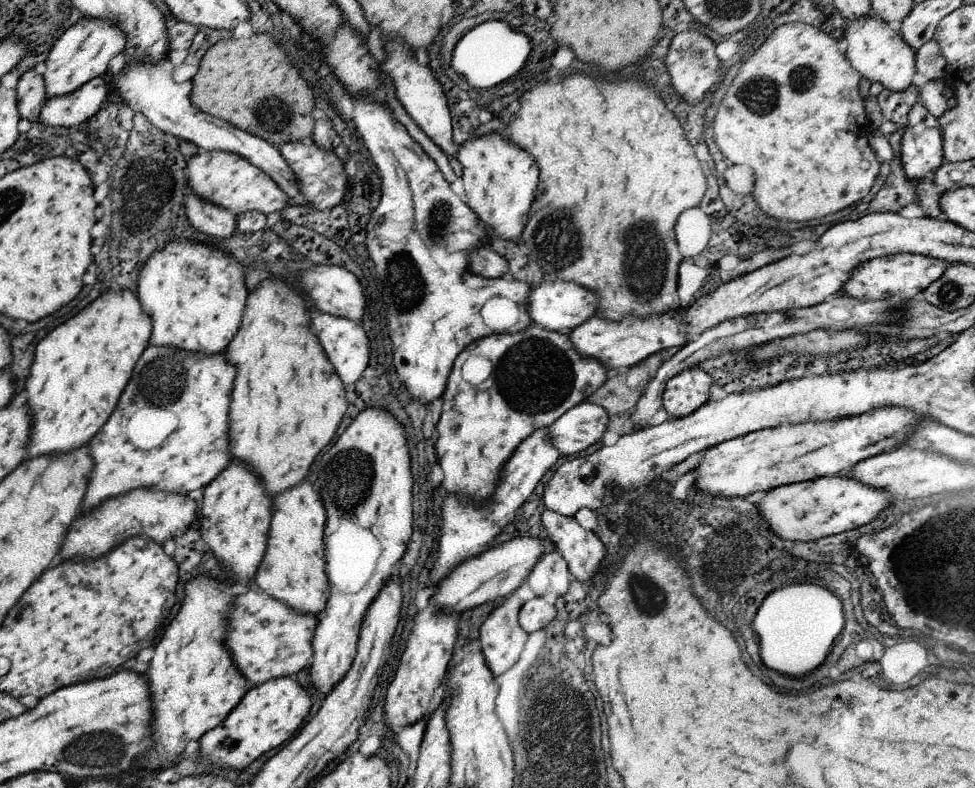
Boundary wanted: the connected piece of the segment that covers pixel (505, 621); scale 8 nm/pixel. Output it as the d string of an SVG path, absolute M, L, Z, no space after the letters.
M515 594L507 596L479 628L479 650L485 652L485 664L489 664L493 676L507 672L521 656L527 642L527 632L519 626L519 610L523 600Z

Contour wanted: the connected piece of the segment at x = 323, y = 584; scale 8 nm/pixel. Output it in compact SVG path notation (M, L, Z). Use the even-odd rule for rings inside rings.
M301 482L289 492L281 492L281 496L275 496L267 550L259 564L261 568L257 566L257 576L253 576L253 582L259 590L279 602L285 602L289 608L311 616L321 616L329 598L329 582L327 574L323 572L325 516L327 512L321 496L319 492L313 492L313 484L309 482Z

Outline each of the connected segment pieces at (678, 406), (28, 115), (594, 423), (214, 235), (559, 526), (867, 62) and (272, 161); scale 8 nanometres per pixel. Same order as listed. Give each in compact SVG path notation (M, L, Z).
M699 366L673 376L661 394L661 404L673 420L691 416L707 402L709 386L715 384Z
M25 72L17 86L15 86L15 92L17 92L17 110L19 110L19 116L29 120L29 122L37 122L39 120L39 114L41 114L41 108L47 100L47 90L45 90L45 78L43 74L37 74L37 72Z
M585 400L547 426L547 432L561 456L577 454L603 438L607 416L603 408Z
M193 192L189 194L189 220L193 220L199 232L205 232L209 240L219 244L225 244L237 230L237 216L231 210L203 200Z
M545 510L541 514L541 522L547 532L547 540L553 542L555 550L565 558L575 580L591 580L605 556L605 548L597 536L581 528L575 518L567 518L557 512Z
M869 14L855 22L847 22L843 28L843 52L849 56L853 68L871 84L881 84L883 90L903 92L911 86L911 78L917 72L915 52L903 42L901 34L895 34L885 20Z
M163 58L159 64L137 62L137 64L125 66L119 72L119 76L115 80L109 80L109 82L117 88L119 96L127 102L129 108L133 108L137 114L143 114L161 132L173 134L179 140L193 142L203 152L235 152L235 154L247 158L257 168L265 170L279 186L289 188L289 196L295 200L295 206L303 206L305 198L299 192L297 176L291 170L289 162L285 162L281 150L277 150L275 144L269 144L267 140L263 140L259 136L251 136L251 134L235 128L233 124L229 124L221 118L215 118L211 114L205 114L199 108L195 108L193 102L191 102L193 82L191 80L179 82L179 84L173 82L171 70L173 70L173 66L169 64L167 58Z

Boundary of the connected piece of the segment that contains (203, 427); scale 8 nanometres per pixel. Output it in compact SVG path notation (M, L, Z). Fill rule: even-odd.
M147 346L141 358L135 364L133 378L129 380L123 396L119 398L119 404L105 422L105 428L101 428L93 440L89 440L89 454L93 456L93 472L89 478L89 492L85 492L85 504L83 510L89 510L93 506L99 506L103 500L113 500L115 496L123 496L125 492L131 492L131 488L157 488L161 492L171 492L171 494L189 494L195 490L207 488L229 464L229 452L227 452L227 406L229 406L229 394L235 378L235 366L229 364L223 354L217 356L205 356L197 352L185 352L177 348L167 348L167 346ZM157 398L159 406L165 408L165 412L173 416L175 424L173 430L163 438L161 450L159 448L149 448L141 450L135 448L125 434L125 424L127 418L133 416L137 410L143 406L153 404Z

